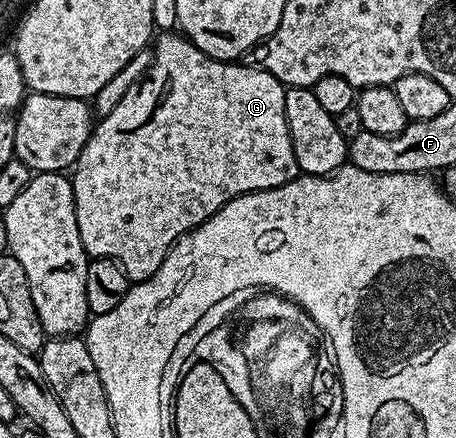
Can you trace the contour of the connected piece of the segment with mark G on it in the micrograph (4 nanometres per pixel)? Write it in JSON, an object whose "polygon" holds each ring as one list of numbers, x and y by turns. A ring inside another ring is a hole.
{"polygon":[[164,33,155,40,151,48,152,60,146,73,130,89,126,89,126,97,110,109,108,115,103,116,93,126,92,135,86,141,82,153,77,157,74,170,71,172,72,192,76,202,76,216,78,217,78,233,82,237,84,251,92,259,113,259,126,272,132,283,140,283,143,279,156,272,158,265,166,257,166,253,188,231,193,231,202,225,222,205,226,205,239,195,249,195,251,191,265,191,286,185,297,175,301,174,298,161,294,157,294,145,290,141,290,133,286,125,286,105,284,104,283,83,264,70,259,65,247,67,244,61,229,61,227,59,212,59,202,49,198,49,188,38,180,33]]}

